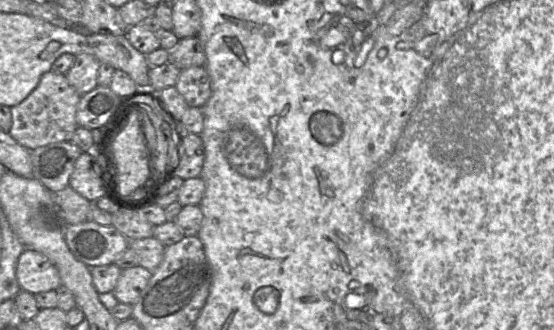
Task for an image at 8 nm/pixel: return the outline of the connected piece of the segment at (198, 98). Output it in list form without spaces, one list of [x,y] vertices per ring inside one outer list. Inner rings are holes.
[[[205,66],[181,70],[175,88],[189,107],[203,107],[211,96],[211,80]]]

